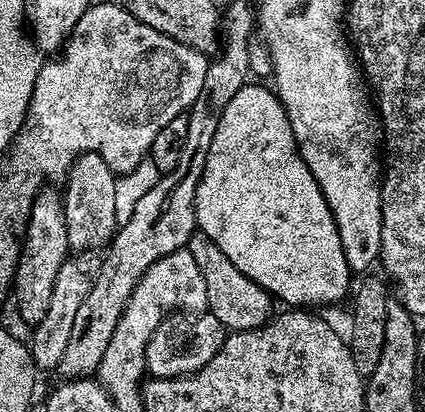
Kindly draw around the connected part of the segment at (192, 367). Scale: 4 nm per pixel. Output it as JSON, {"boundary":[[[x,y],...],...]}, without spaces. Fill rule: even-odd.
{"boundary":[[[187,314],[165,316],[153,332],[153,338],[149,340],[148,373],[157,380],[168,380],[174,376],[192,376],[219,353],[228,334],[228,329],[223,327],[223,323],[210,314],[199,314],[194,318]]]}

